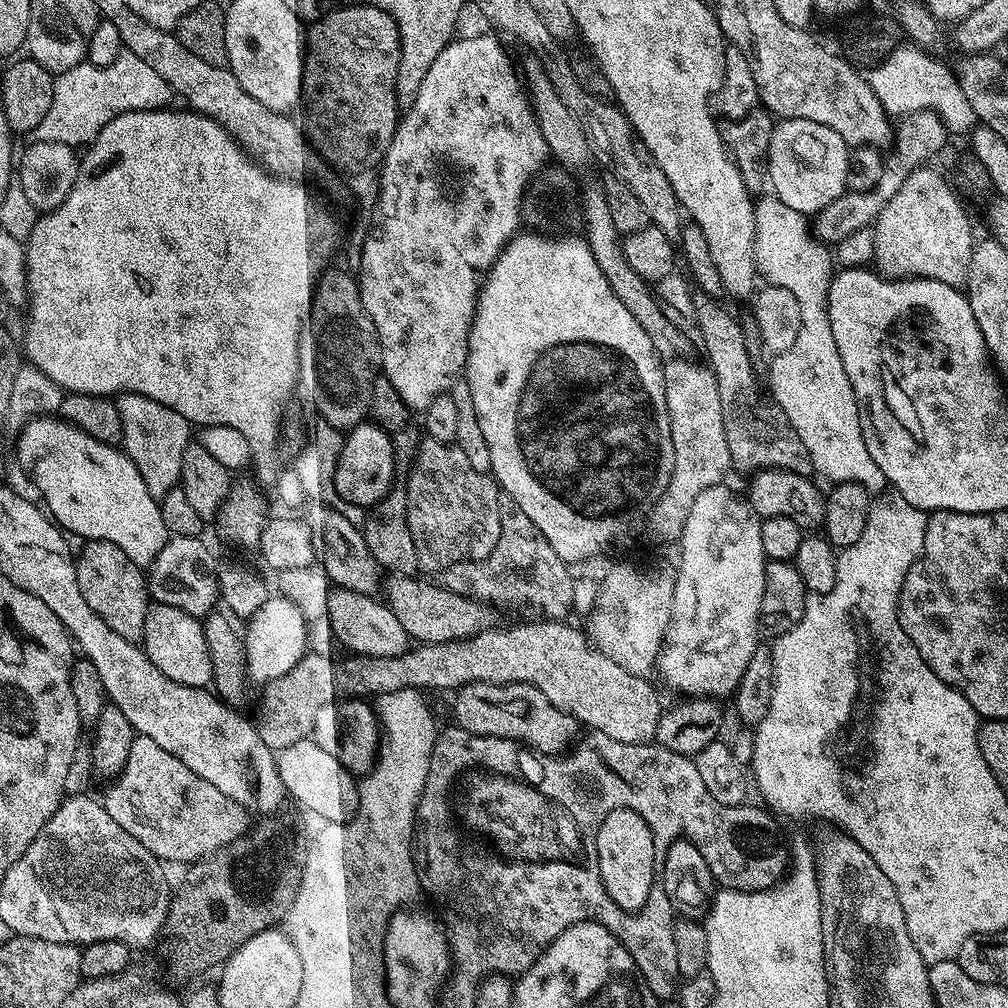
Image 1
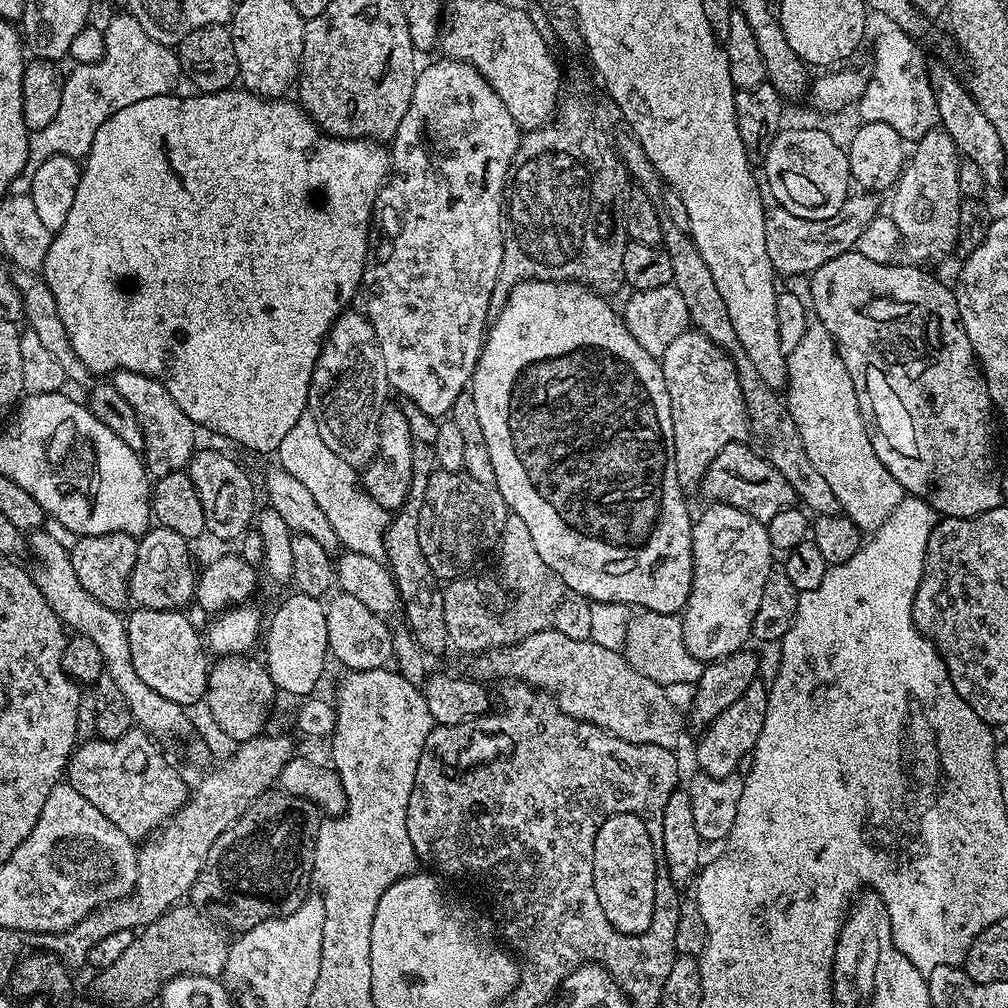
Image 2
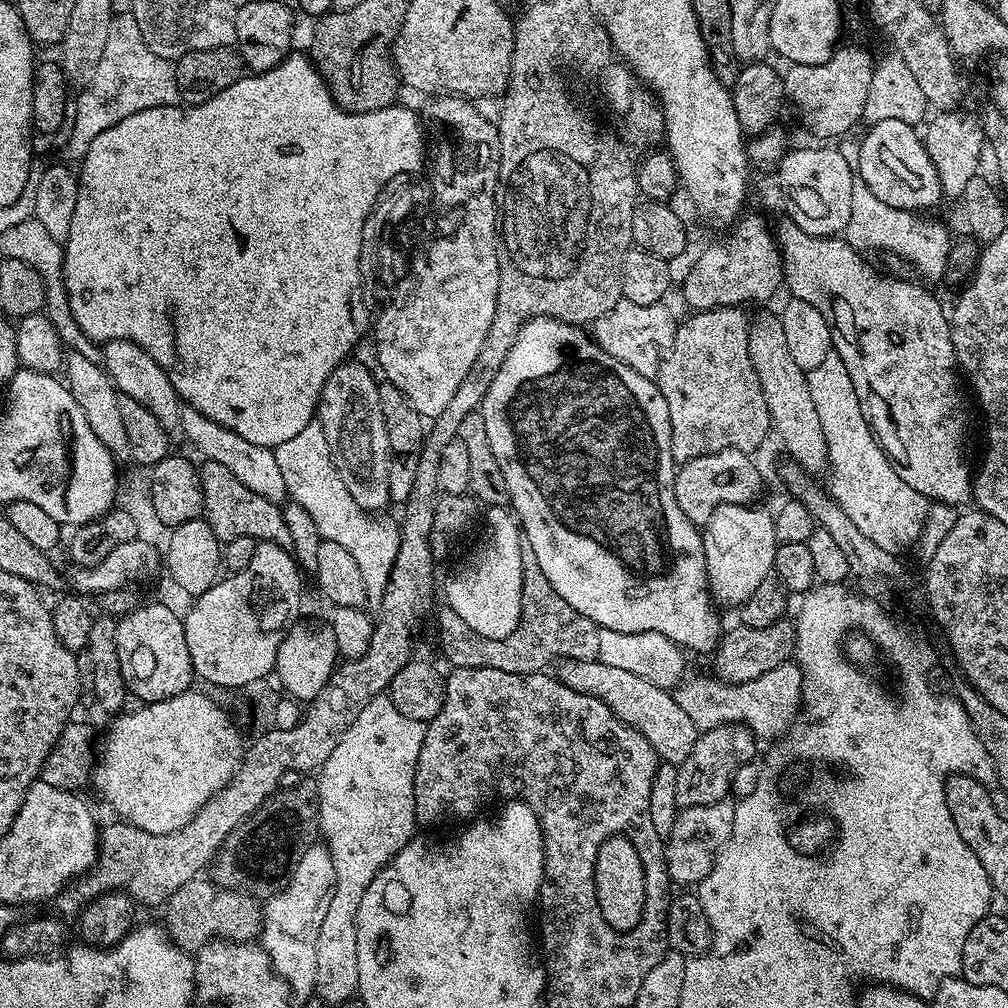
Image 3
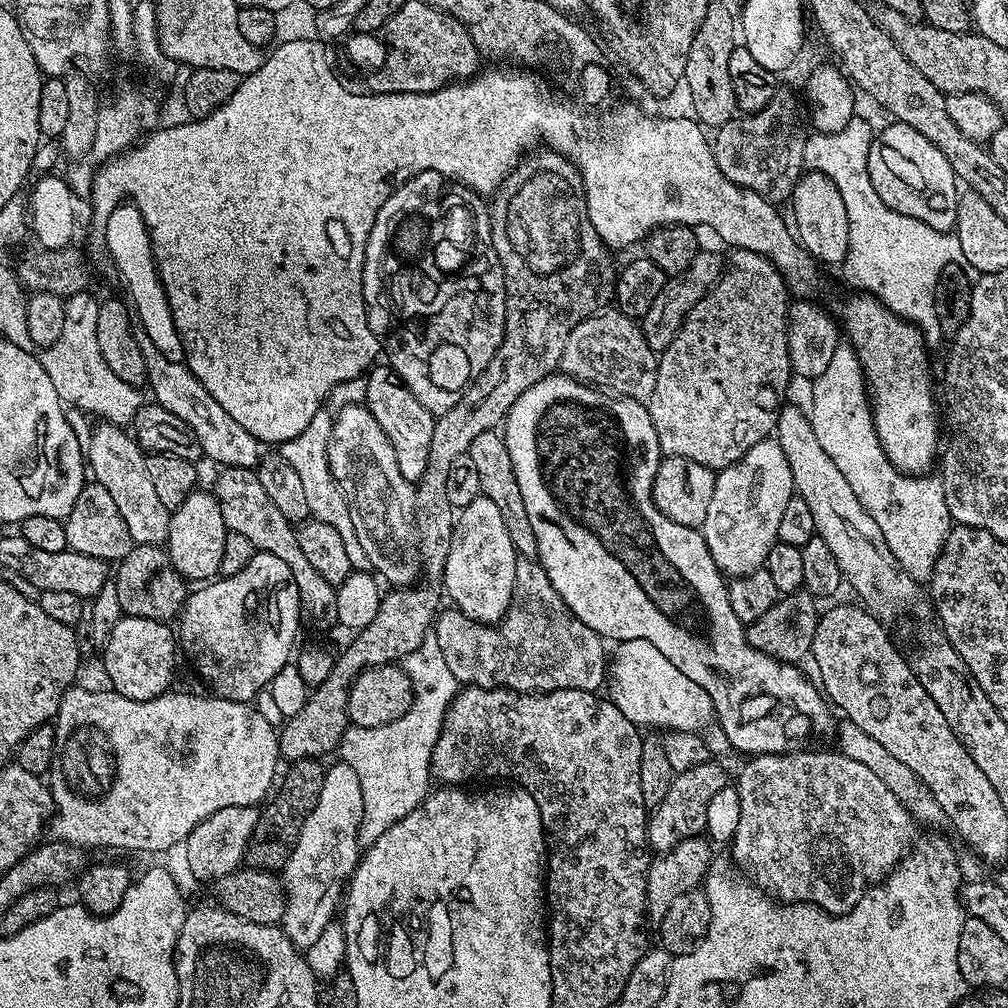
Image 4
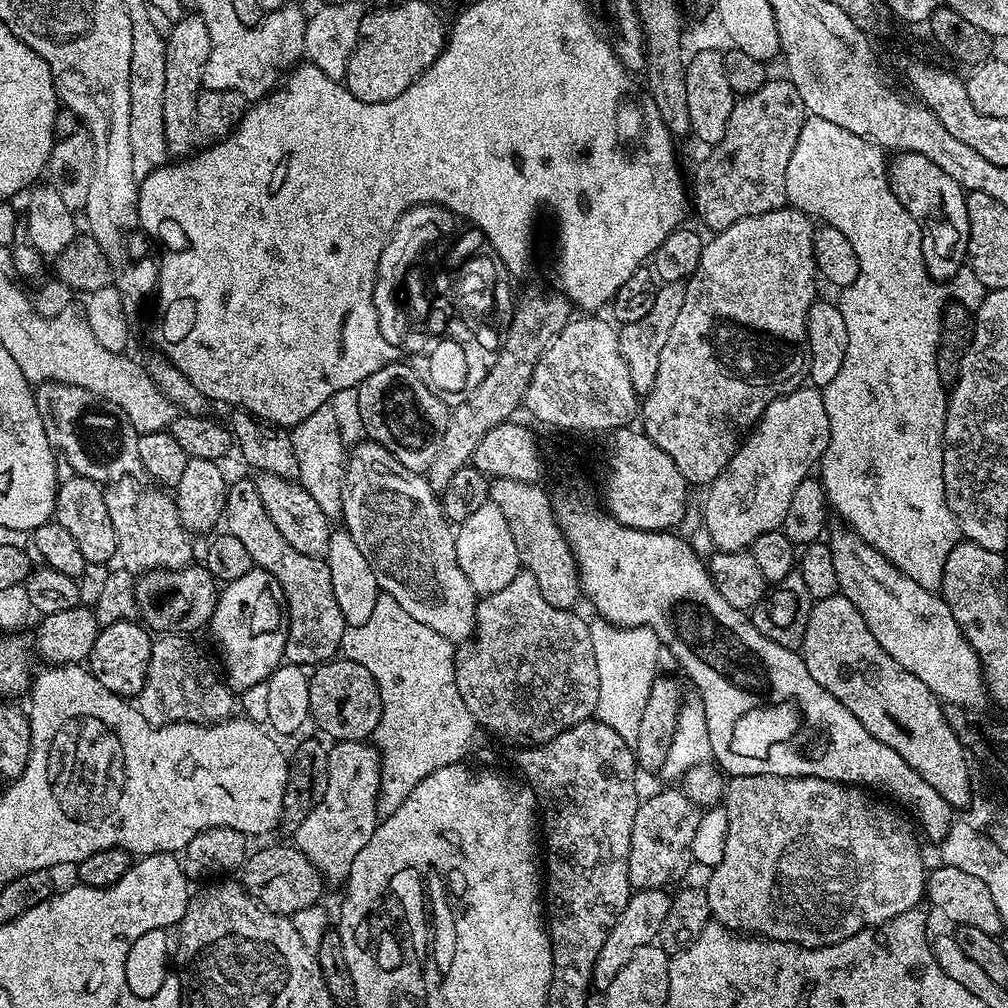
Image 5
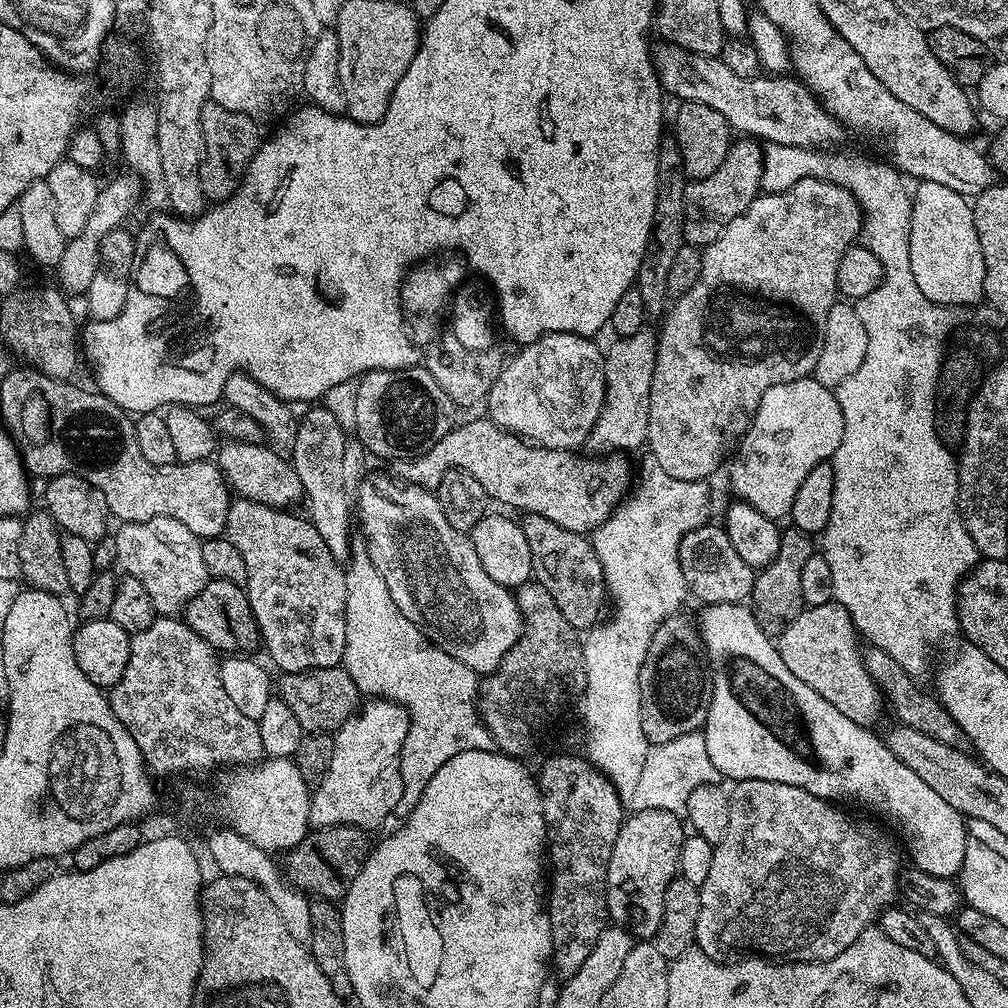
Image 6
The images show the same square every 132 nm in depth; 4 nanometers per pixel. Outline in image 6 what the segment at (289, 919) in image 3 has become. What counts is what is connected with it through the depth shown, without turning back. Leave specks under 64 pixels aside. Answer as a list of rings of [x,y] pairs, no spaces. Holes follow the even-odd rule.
[[[379,698],[369,699],[355,716],[351,716],[341,728],[337,728],[332,742],[334,758],[330,758],[330,770],[326,770],[326,778],[322,778],[322,782],[315,785],[310,796],[308,805],[309,825],[335,826],[347,824],[371,830],[371,828],[378,827],[388,815],[391,817],[398,806],[398,798],[402,798],[400,755],[407,733],[407,710],[393,700]]]

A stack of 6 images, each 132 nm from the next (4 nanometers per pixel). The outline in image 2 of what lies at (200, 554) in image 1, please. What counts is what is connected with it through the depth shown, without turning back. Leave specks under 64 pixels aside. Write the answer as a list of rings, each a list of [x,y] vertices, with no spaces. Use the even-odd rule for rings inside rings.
[[[159,526],[149,527],[148,531],[139,537],[138,540],[138,558],[134,558],[134,570],[130,574],[130,582],[128,583],[128,595],[131,603],[142,608],[149,608],[150,610],[166,610],[167,608],[173,610],[187,609],[187,604],[191,605],[196,599],[196,581],[198,575],[197,569],[192,569],[192,556],[188,553],[188,548],[190,548],[189,541],[184,540],[182,534],[174,534],[174,530],[166,530]]]

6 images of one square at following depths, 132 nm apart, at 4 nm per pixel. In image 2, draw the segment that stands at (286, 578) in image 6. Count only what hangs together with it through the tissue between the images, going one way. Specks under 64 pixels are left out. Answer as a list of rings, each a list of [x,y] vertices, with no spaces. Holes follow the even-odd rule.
[[[200,446],[190,458],[186,471],[190,482],[194,482],[194,490],[198,490],[198,498],[206,514],[205,533],[216,540],[239,541],[253,527],[258,511],[256,492],[252,489],[252,480],[247,470],[238,461],[231,460],[226,453]]]

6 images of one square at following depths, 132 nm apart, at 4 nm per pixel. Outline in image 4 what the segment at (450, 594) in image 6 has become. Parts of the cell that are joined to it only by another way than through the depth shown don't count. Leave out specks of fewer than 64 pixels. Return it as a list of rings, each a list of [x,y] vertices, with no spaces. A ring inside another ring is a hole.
[[[363,403],[348,404],[340,413],[335,413],[328,443],[328,461],[332,477],[346,498],[358,543],[366,554],[371,571],[377,577],[385,576],[392,586],[415,585],[422,572],[414,518],[416,490],[411,482],[402,478],[390,438],[386,438],[382,426],[378,426],[378,418],[374,418]]]

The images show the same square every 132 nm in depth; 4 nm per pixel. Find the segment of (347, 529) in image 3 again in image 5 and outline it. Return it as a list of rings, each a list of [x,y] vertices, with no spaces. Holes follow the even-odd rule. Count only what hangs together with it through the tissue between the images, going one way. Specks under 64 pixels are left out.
[[[332,406],[314,410],[314,414],[291,429],[290,435],[294,442],[294,454],[298,457],[298,482],[306,494],[310,494],[310,498],[322,506],[328,517],[339,517],[346,471],[346,444],[344,448],[344,436],[340,433],[340,420],[335,410]]]

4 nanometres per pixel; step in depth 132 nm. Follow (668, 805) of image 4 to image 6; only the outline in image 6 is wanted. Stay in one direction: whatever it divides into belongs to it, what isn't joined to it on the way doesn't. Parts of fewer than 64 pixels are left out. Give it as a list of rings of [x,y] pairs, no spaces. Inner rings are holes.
[[[666,810],[633,811],[618,830],[606,870],[608,920],[626,926],[636,938],[655,937],[662,922],[664,895],[680,866],[680,848],[686,837],[681,817]]]

